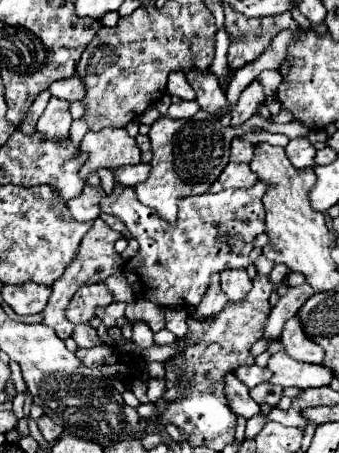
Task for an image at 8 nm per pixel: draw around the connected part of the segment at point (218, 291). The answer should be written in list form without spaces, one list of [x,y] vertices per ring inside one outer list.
[[[214,273],[210,277],[208,291],[204,293],[204,297],[202,297],[200,305],[196,307],[196,313],[194,315],[198,319],[206,319],[206,317],[216,315],[218,311],[222,311],[222,307],[226,307],[226,303],[228,303],[228,297],[226,297],[226,293],[220,287],[220,273]]]

